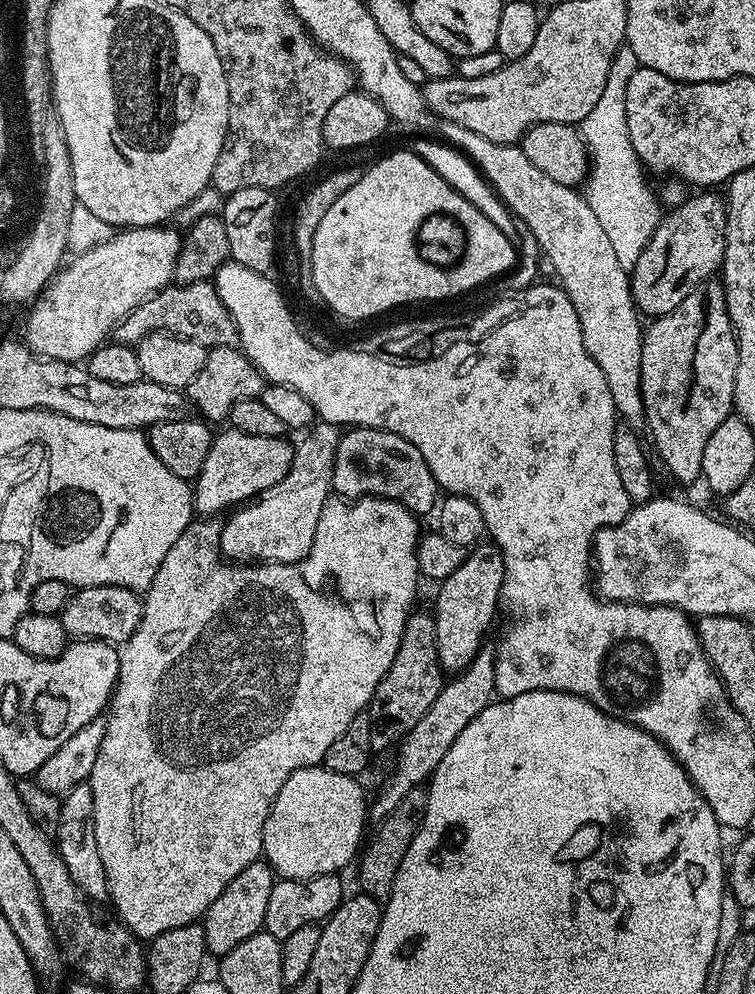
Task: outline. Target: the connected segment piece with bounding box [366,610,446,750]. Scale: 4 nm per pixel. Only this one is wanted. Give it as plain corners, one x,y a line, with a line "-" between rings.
413,611
406,622
406,630
402,632
398,654
394,654
394,662
390,662
386,678
378,682
378,690
374,690
372,702
366,709
372,723
373,749
399,745
430,710
445,683
446,673
440,666
436,649
436,617
431,611

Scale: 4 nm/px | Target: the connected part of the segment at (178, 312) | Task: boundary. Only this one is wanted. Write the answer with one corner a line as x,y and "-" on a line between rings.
203,280
193,284
171,283
161,292
156,292
144,300
129,314
121,324
114,329
114,340
117,344
131,344
133,346
145,340
152,332
169,332
175,336
185,336
187,340
198,342
206,350
209,348
221,348
222,346
236,346
240,343
240,334
236,329
236,323
232,315
226,310
222,298
218,298
218,290
212,280

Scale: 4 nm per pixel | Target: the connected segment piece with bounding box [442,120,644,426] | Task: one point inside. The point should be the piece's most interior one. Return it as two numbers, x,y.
562,225

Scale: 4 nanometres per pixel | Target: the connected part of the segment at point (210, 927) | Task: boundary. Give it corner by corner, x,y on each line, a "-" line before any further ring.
263,859
255,860
238,878
214,898
214,902
209,906
207,912
202,917
204,933
206,934
205,949
219,958
234,950
238,942
246,942
254,933
261,931
266,918
266,902
270,902
270,890
275,886
277,877
272,868

